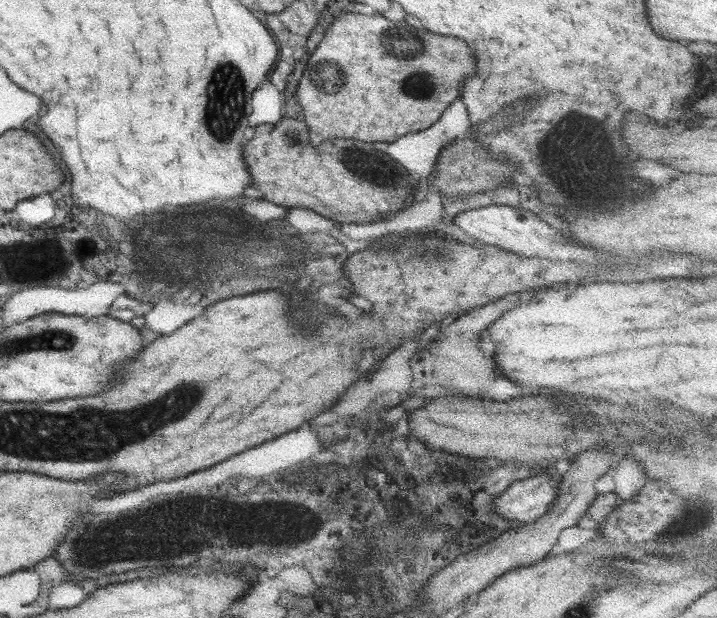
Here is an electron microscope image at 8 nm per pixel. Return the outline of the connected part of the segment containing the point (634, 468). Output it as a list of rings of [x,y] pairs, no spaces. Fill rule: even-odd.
[[[630,456],[619,461],[613,474],[614,492],[621,500],[634,498],[647,482],[638,462]]]

